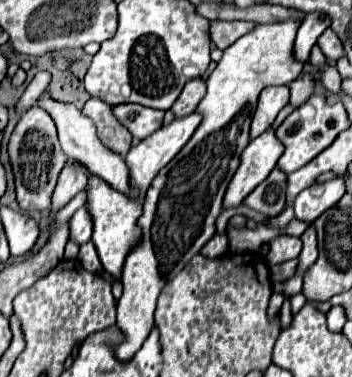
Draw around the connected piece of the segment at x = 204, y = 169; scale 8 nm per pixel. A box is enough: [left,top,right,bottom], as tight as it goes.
[116,19,302,361]

